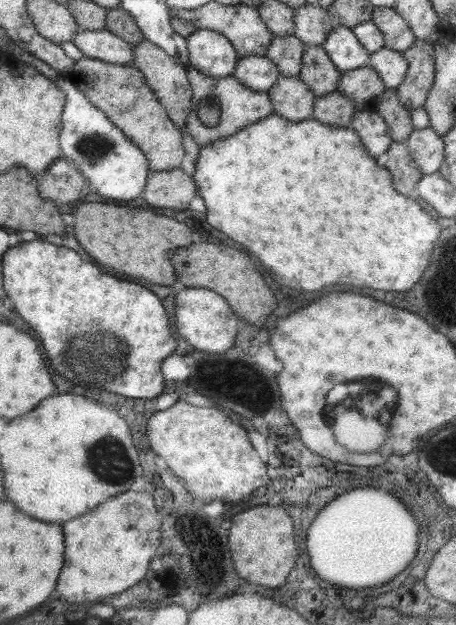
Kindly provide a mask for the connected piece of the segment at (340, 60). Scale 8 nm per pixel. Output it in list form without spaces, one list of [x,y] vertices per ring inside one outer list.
[[[333,27],[321,46],[340,73],[370,67],[369,54],[348,27]]]

